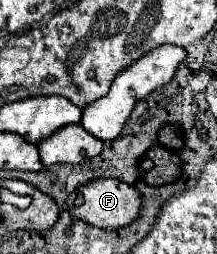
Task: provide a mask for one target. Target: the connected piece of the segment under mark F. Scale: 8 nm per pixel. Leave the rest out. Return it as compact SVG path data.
M96 178L80 186L80 194L82 204L68 212L98 228L126 226L140 212L140 194L116 178Z

